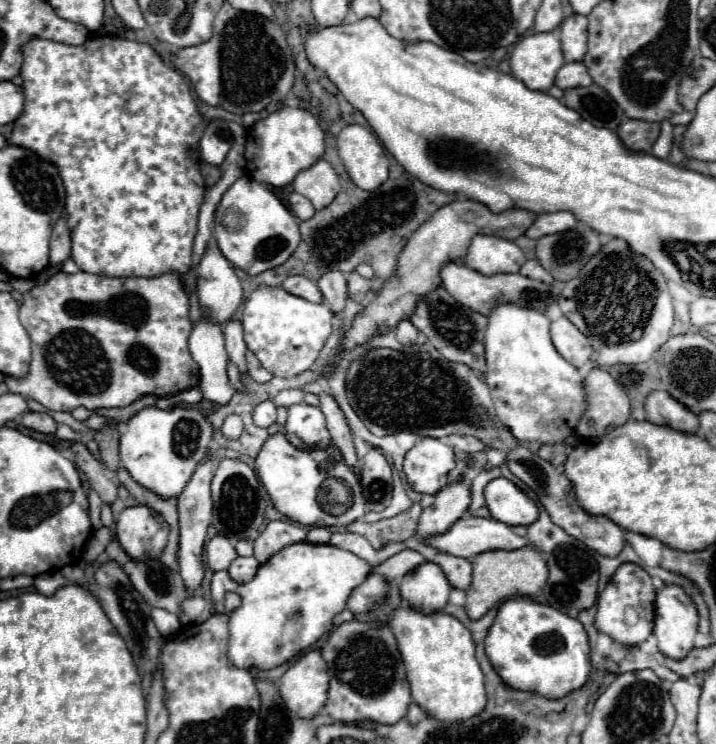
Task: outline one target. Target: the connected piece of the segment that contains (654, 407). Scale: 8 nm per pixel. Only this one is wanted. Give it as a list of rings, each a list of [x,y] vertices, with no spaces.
[[[651,392],[645,400],[647,420],[659,426],[669,426],[683,434],[697,434],[699,418],[687,406],[679,404],[669,392]]]

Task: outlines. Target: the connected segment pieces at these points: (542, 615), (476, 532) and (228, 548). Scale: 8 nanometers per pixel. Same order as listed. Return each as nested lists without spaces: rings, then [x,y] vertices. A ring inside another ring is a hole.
[[[525,598],[507,600],[499,606],[497,618],[485,638],[485,654],[491,660],[495,672],[503,678],[503,682],[509,688],[535,692],[549,700],[563,698],[569,692],[579,690],[587,682],[587,672],[591,674],[589,640],[587,640],[587,632],[585,632],[583,624],[547,604],[537,604],[537,602],[531,602]]]
[[[463,518],[457,520],[443,536],[427,540],[429,546],[459,558],[473,558],[489,550],[519,550],[529,546],[525,536],[513,534],[513,530],[491,518]]]
[[[215,536],[207,542],[207,566],[215,570],[225,570],[237,558],[233,544],[225,536]]]

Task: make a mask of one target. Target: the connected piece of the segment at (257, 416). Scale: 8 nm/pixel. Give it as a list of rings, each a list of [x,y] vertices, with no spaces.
[[[271,400],[261,402],[253,412],[253,422],[257,426],[261,426],[261,428],[269,428],[275,420],[277,420],[277,408],[275,408],[275,404]]]

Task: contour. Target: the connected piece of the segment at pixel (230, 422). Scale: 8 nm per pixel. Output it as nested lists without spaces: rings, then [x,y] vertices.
[[[229,414],[225,420],[223,420],[223,426],[221,426],[221,434],[223,438],[227,440],[237,440],[243,432],[243,420],[239,414]]]

